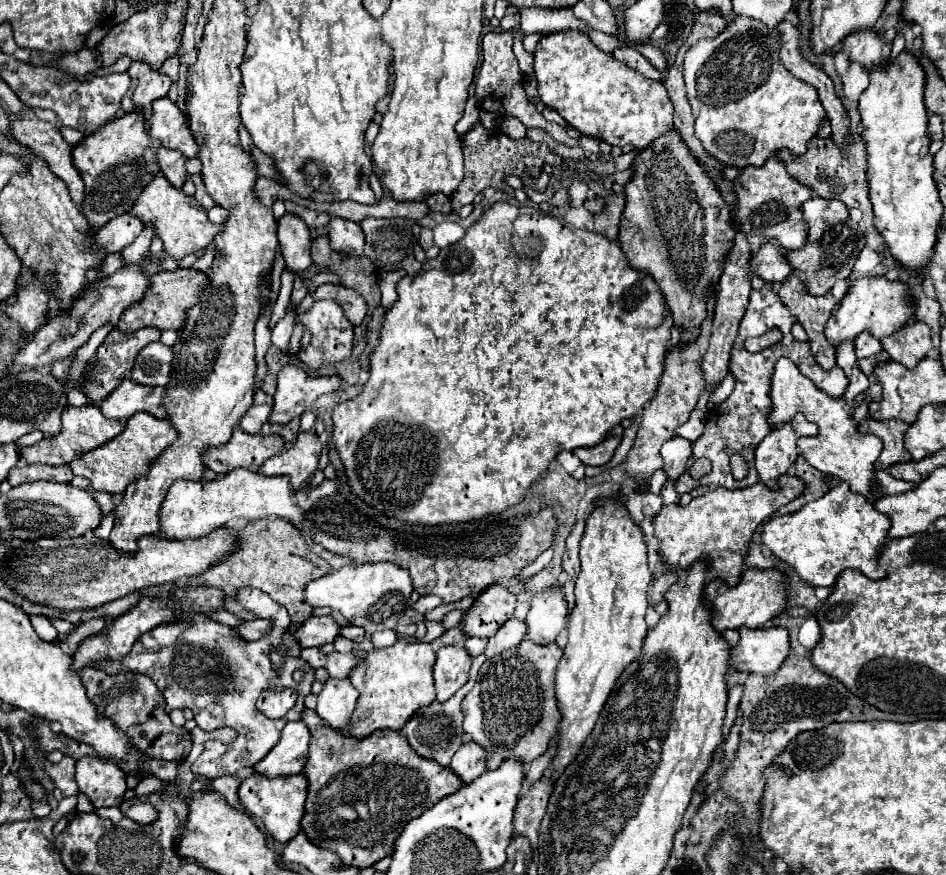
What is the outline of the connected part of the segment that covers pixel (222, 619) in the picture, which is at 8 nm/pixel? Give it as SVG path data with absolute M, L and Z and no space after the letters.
M222 610L222 612L210 612L208 616L212 620L216 620L216 622L220 622L220 624L226 624L226 626L232 626L232 628L238 628L238 624L242 624L242 620L238 616L234 616L232 612L226 612L226 610Z

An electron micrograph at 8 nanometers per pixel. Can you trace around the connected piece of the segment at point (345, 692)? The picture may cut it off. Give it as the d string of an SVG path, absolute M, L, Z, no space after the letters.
M328 678L322 692L318 694L318 708L322 720L326 720L334 730L344 730L350 726L352 712L356 708L358 692L348 678Z

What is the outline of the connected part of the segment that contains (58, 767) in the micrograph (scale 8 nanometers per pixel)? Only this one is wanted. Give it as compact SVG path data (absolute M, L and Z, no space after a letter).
M64 756L58 764L50 763L48 760L44 763L44 770L48 776L54 780L56 788L62 790L64 796L78 794L78 784L74 782L74 764L70 756Z

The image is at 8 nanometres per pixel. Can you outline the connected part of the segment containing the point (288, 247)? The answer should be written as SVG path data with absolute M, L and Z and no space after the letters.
M286 212L278 220L278 242L286 260L286 268L290 272L304 272L312 264L310 230L298 216Z

